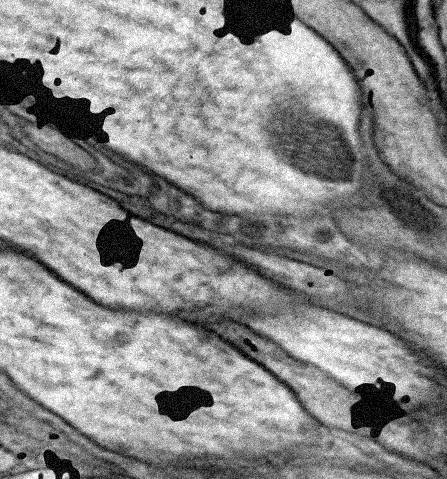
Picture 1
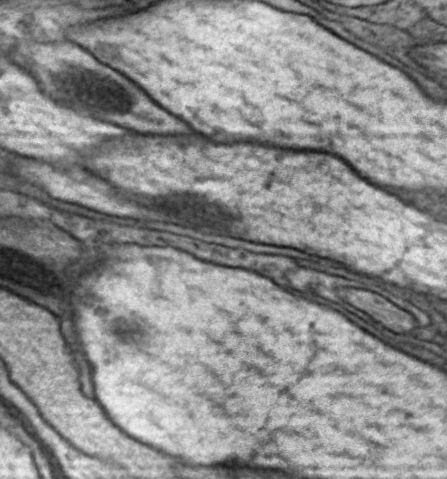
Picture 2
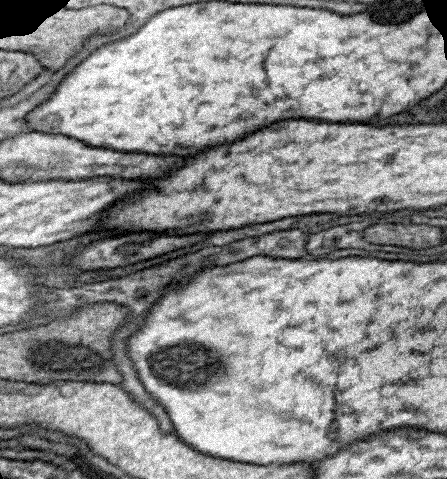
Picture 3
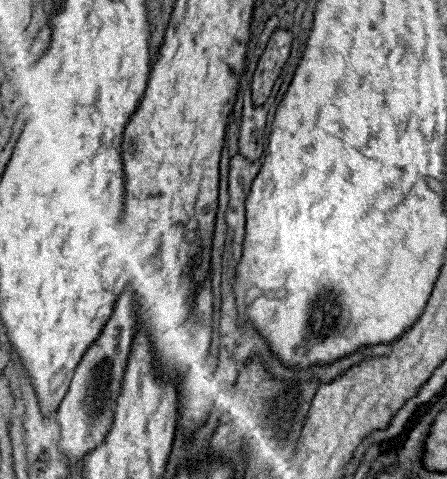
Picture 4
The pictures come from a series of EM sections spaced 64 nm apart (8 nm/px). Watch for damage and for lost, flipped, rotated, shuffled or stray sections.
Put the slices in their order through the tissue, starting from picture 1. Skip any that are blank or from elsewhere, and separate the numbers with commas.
1, 3, 4, 2

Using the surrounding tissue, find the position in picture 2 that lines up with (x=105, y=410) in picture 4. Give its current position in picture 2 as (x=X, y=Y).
(x=77, y=97)

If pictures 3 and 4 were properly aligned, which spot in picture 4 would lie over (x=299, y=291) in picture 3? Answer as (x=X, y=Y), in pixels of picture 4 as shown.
(x=292, y=178)

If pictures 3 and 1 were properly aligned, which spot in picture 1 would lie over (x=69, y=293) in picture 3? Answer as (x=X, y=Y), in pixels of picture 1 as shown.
(x=383, y=273)

